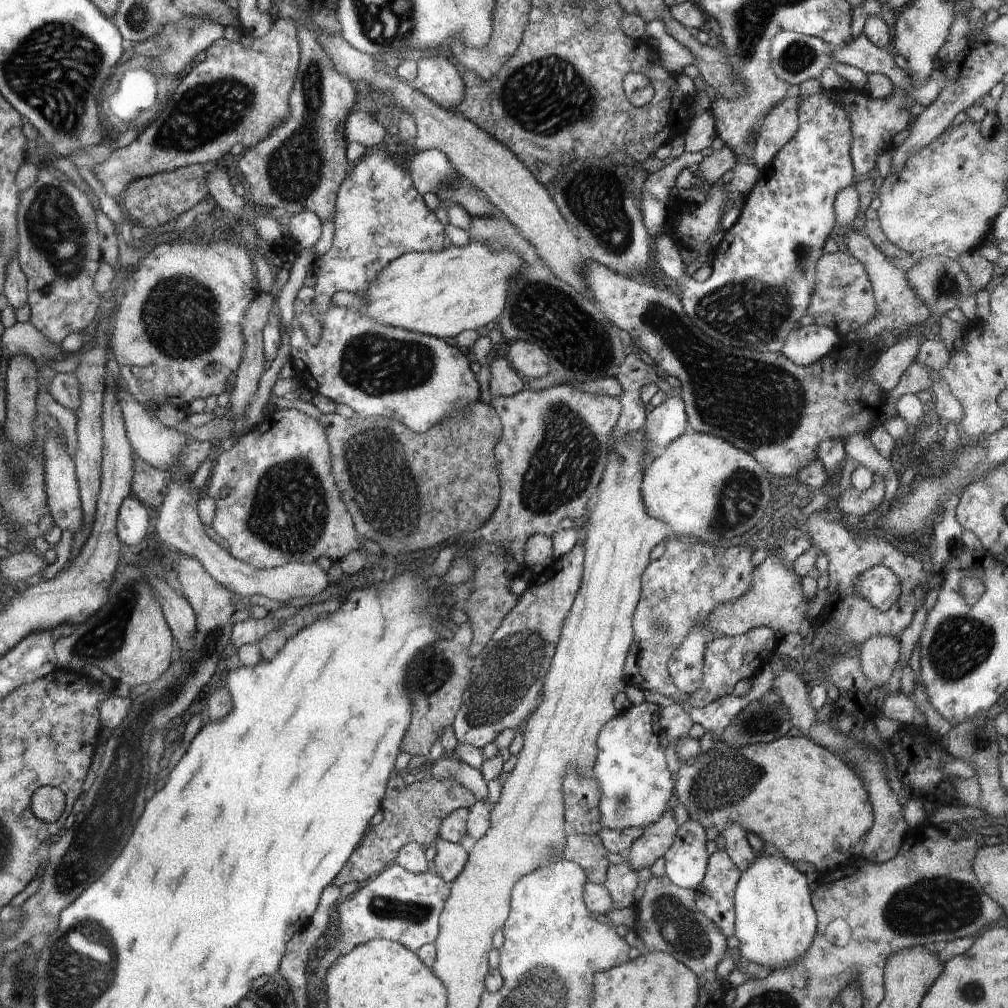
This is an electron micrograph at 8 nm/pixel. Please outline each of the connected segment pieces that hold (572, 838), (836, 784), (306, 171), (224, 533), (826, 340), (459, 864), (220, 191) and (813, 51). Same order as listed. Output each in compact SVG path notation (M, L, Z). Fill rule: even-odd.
M598 833L566 835L566 846L562 850L562 858L578 864L591 883L603 885L606 882L609 865L606 860L607 855L608 850L604 848Z
M804 735L801 737L786 736L769 743L740 746L740 748L732 748L726 742L716 740L716 744L710 750L700 752L694 759L695 762L693 765L680 763L678 774L674 777L674 802L681 803L686 807L690 820L696 820L704 830L715 827L720 832L720 835L728 824L740 824L747 834L756 834L770 850L776 850L776 852L781 853L788 861L804 860L804 862L810 862L818 870L820 876L824 872L835 869L837 866L847 864L850 856L858 852L860 838L865 836L870 828L872 828L874 822L873 806L869 802L869 794L867 793L867 789L864 788L862 780L854 774L854 770L850 770L840 760L839 755L834 754L830 749L823 747L818 742Z
M295 24L295 28L300 44L300 64L289 96L290 116L282 120L282 124L274 126L272 132L262 142L245 149L238 166L246 182L244 183L246 195L253 205L268 206L290 216L312 212L324 223L334 216L338 190L352 167L346 158L348 142L344 136L344 128L346 118L356 108L357 93L352 82L334 68L332 60L320 46L318 36L308 26Z
M284 408L276 413L270 413L268 416L265 416L260 424L252 427L246 436L242 436L238 442L235 442L230 450L226 450L220 454L218 460L216 460L214 472L212 472L208 478L208 488L206 488L206 492L208 496L214 498L214 502L216 502L215 516L211 527L214 528L214 532L224 540L225 550L228 553L230 552L230 554L239 561L262 570L273 569L282 566L283 563L291 562L314 564L320 556L326 556L328 560L332 562L340 561L342 557L351 551L356 549L360 550L363 542L358 539L356 528L354 528L352 520L348 518L348 512L346 512L346 508L344 508L344 502L340 500L340 492L338 492L336 482L332 476L331 458L328 438L326 438L326 432L324 432L322 424L312 416L296 408ZM222 486L233 488L234 491L230 492L226 498L220 498L219 492Z
M810 325L794 328L781 352L796 366L812 366L838 346L838 332L828 327Z
M435 842L436 856L432 862L433 871L444 878L444 882L451 883L466 866L468 847L463 844Z
M212 165L208 173L208 190L218 202L220 207L228 210L238 221L242 220L242 211L246 205L245 196L237 196L233 190L230 177L226 170L220 170L215 165Z
M780 30L770 42L770 68L794 89L804 81L816 80L834 60L831 44L821 38L794 31Z

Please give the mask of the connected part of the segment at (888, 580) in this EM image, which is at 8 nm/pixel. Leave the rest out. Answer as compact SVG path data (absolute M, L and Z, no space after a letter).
M884 565L873 566L860 574L854 582L854 588L864 600L880 611L887 611L901 594L897 570Z

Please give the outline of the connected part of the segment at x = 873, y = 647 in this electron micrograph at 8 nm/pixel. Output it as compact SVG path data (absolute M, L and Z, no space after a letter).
M872 636L860 649L860 668L876 687L884 686L900 658L900 642L894 636Z

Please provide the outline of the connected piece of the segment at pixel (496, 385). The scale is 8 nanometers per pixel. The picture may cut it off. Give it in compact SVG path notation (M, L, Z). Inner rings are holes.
M496 358L489 365L491 396L514 396L524 388L524 378L510 366L506 358Z

